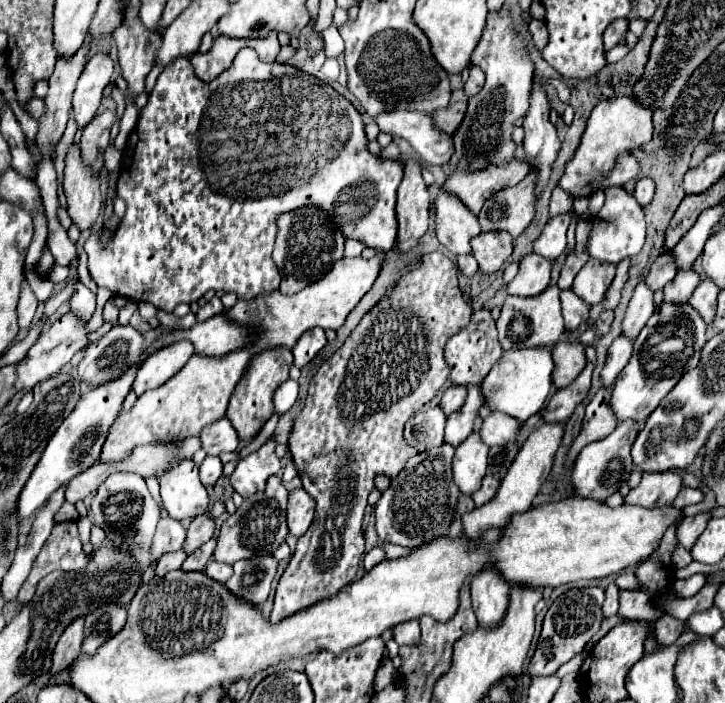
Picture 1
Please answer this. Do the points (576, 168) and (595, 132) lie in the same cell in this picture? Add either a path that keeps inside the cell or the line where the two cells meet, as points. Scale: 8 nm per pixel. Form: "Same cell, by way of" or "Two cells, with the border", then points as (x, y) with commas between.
Same cell, by way of (583, 150)

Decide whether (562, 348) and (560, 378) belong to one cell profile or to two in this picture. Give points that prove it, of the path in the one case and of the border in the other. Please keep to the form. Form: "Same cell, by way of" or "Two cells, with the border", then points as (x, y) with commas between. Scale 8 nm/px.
Same cell, by way of (562, 363)

